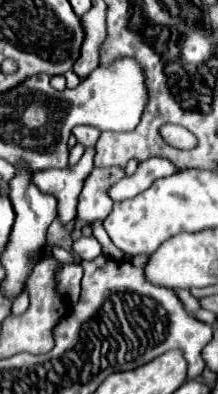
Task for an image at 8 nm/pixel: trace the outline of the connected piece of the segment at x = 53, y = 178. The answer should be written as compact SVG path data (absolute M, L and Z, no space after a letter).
M87 148L75 168L43 170L31 174L31 182L37 188L41 188L43 192L55 192L55 196L59 196L59 220L63 224L75 220L83 178L87 178L93 170L93 152L93 148Z

